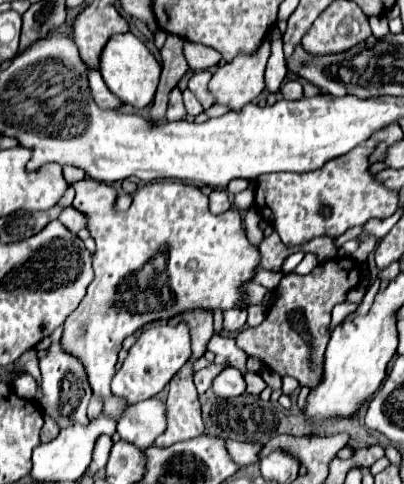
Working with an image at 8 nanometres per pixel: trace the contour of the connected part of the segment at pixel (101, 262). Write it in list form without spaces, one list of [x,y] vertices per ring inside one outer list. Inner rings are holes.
[[[84,178],[72,184],[72,188],[76,190],[72,208],[86,216],[86,228],[96,242],[96,252],[92,254],[94,280],[90,282],[80,306],[64,322],[62,348],[84,362],[94,394],[104,400],[104,414],[118,420],[128,406],[110,392],[110,382],[124,338],[136,334],[150,322],[166,322],[188,310],[226,312],[230,308],[248,308],[240,288],[254,278],[260,264],[260,252],[246,238],[238,210],[232,208],[218,216],[212,214],[208,210],[208,196],[204,196],[196,184],[176,180],[144,184],[134,194],[134,202],[126,212],[118,212],[114,208],[116,190],[106,182]]]

